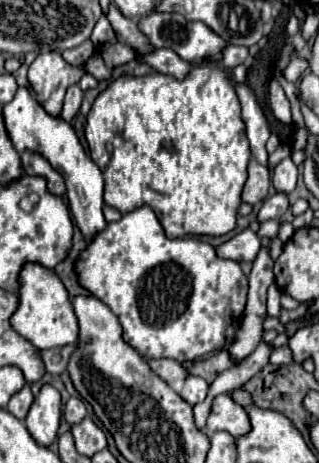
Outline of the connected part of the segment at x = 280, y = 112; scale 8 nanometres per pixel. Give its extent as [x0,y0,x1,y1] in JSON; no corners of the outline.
[269,80,291,124]

